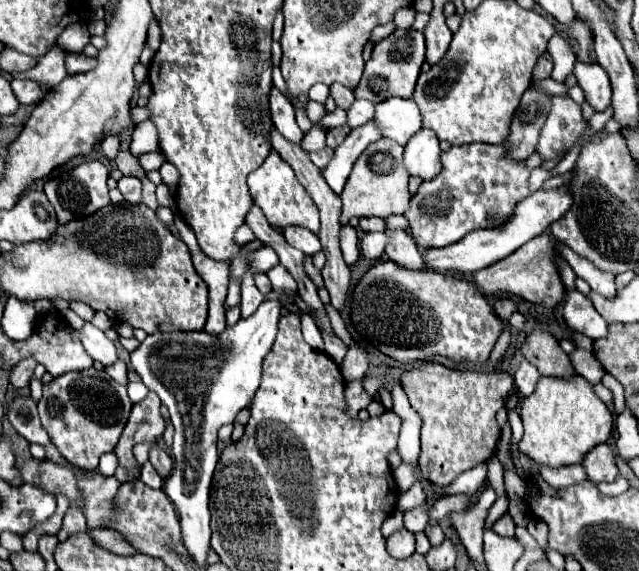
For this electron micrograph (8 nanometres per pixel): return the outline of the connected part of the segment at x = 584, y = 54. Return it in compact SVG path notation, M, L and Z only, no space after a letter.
M575 20L571 26L563 26L559 24L569 36L573 36L573 40L579 44L579 54L577 54L577 60L581 62L591 62L591 42L593 42L593 36L591 36L591 30L589 26L583 22L583 20Z

